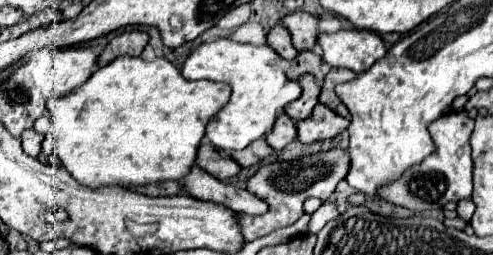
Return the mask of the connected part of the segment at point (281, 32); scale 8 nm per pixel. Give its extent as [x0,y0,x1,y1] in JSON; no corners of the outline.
[268,24,298,60]

